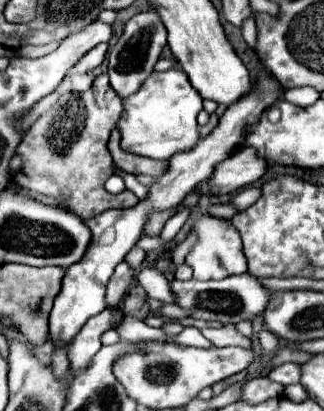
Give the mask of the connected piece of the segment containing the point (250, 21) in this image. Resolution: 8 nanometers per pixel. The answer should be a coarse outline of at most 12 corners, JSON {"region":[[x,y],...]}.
{"region":[[253,17],[241,27],[242,36],[249,48],[255,48],[257,28]]}

